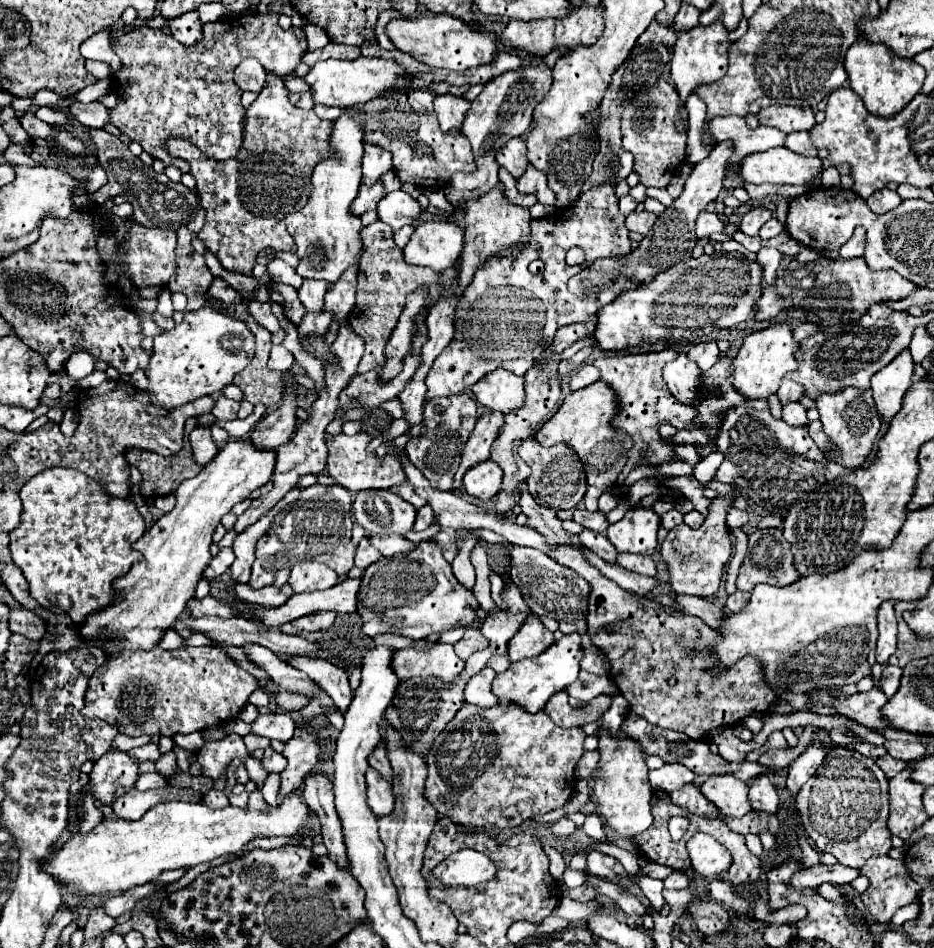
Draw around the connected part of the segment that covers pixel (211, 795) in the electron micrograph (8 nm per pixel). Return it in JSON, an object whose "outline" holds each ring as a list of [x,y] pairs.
{"outline":[[[211,790],[204,795],[204,803],[214,809],[220,809],[230,804],[228,797],[219,790]]]}

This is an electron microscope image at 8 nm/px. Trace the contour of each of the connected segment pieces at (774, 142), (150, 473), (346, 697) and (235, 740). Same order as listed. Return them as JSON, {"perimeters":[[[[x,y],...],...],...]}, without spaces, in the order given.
{"perimeters":[[[[718,117],[710,121],[710,131],[718,141],[730,141],[734,145],[732,157],[726,161],[726,171],[732,169],[738,161],[742,161],[746,155],[756,151],[768,151],[774,147],[782,147],[786,141],[786,133],[774,129],[774,127],[756,127],[750,129],[744,121],[744,117]]],[[[196,419],[186,421],[186,441],[180,453],[170,455],[170,457],[160,457],[158,453],[142,451],[142,449],[128,449],[126,459],[130,459],[130,465],[134,465],[142,473],[142,483],[140,483],[140,493],[146,499],[156,499],[162,495],[170,495],[176,491],[176,487],[190,479],[196,477],[202,467],[194,461],[192,457],[192,447],[188,441],[188,435],[196,427]]],[[[290,657],[288,661],[296,669],[304,671],[314,683],[318,683],[336,703],[340,713],[346,713],[346,707],[350,705],[354,691],[348,687],[346,671],[320,659],[320,657]]],[[[234,733],[222,741],[204,743],[204,747],[196,753],[196,759],[202,765],[202,775],[206,775],[214,781],[222,775],[224,767],[232,759],[246,759],[246,757],[248,757],[248,751],[244,747],[242,737],[234,735]]]]}

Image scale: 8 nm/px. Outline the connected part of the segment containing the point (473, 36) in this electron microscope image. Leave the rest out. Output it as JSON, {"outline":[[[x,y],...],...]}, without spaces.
{"outline":[[[422,13],[418,17],[400,17],[392,19],[386,25],[386,35],[392,41],[392,45],[408,53],[420,63],[426,63],[434,69],[450,69],[450,71],[466,71],[470,67],[486,65],[490,59],[494,59],[496,51],[496,37],[490,31],[484,29],[472,29],[460,19],[454,19],[452,15],[434,15],[434,13]]]}

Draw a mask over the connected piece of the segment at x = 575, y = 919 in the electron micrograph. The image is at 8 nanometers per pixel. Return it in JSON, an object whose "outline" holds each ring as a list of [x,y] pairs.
{"outline":[[[564,897],[562,903],[554,909],[554,915],[560,915],[564,919],[568,919],[570,923],[580,923],[584,919],[588,919],[594,911],[598,911],[602,907],[600,901],[588,901],[588,903],[578,903],[570,897]]]}

